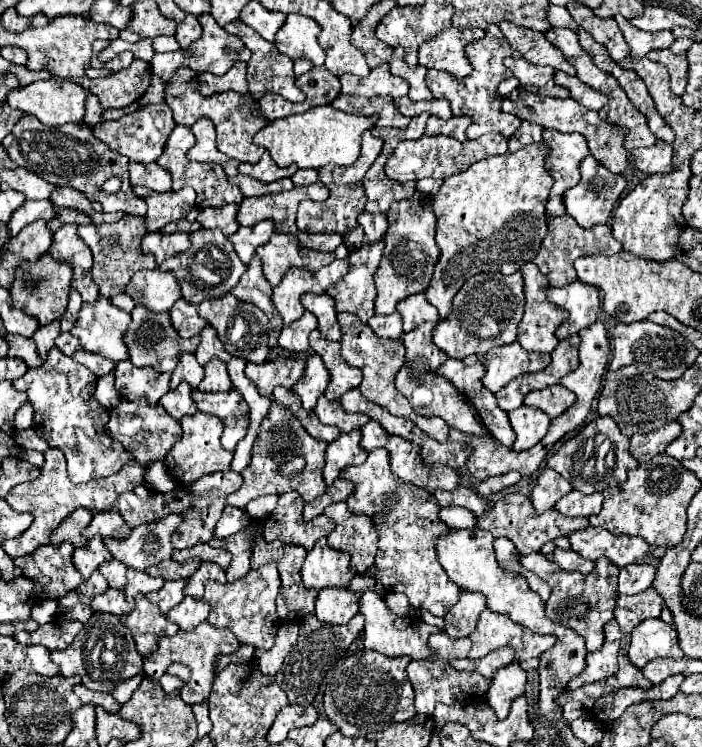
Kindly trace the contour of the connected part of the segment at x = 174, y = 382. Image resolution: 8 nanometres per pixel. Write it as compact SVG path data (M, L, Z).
M184 354L178 360L176 370L172 372L170 388L176 388L180 382L188 382L192 388L198 388L202 378L204 378L204 368L196 362L196 356L194 354Z

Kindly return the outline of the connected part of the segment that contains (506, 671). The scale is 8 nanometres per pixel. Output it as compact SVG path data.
M510 662L508 666L494 672L486 700L498 718L508 716L514 698L524 694L524 684L526 684L526 672L520 668L518 662Z

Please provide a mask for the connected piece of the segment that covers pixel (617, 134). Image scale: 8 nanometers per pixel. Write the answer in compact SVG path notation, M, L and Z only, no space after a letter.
M518 86L508 98L504 98L502 110L516 114L520 120L532 120L532 122L536 122L536 124L540 124L544 128L552 128L552 130L558 130L558 132L578 132L578 134L582 134L586 138L586 142L588 142L588 148L590 148L592 156L602 166L606 166L610 172L622 174L630 166L630 154L624 148L626 130L620 128L620 126L612 126L612 124L604 122L598 116L598 112L592 112L592 110L584 108L580 102L576 102L572 98L560 100L560 98L538 96L538 94L532 94L528 90L524 90L522 86Z

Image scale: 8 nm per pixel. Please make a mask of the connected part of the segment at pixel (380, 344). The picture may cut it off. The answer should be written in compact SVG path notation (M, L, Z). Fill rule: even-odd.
M340 312L338 314L338 322L340 322L340 328L342 328L342 358L350 364L350 366L356 366L362 370L362 384L358 386L360 392L370 400L370 402L376 402L384 408L390 410L390 414L394 416L402 416L402 418L410 418L412 422L416 422L416 426L420 426L420 430L424 430L428 436L432 436L434 440L438 442L446 442L448 438L448 426L442 418L426 418L426 416L420 416L412 410L412 406L408 404L408 400L396 390L394 386L394 378L398 374L398 370L402 368L404 364L404 342L402 338L380 338L374 334L374 330L370 330L368 324L360 322L356 318L356 314L350 314L350 312Z

